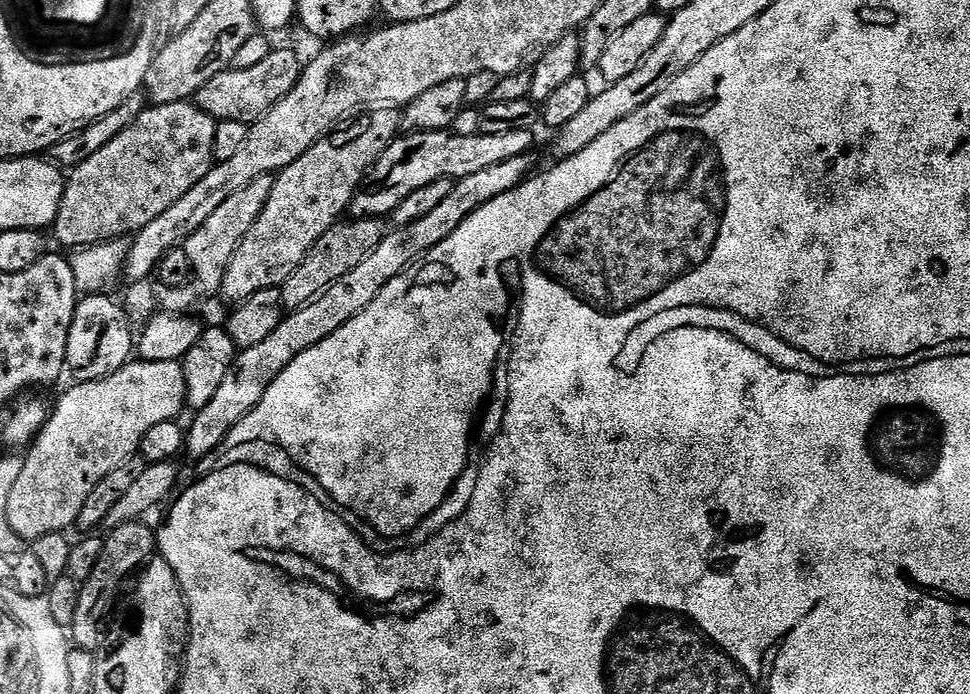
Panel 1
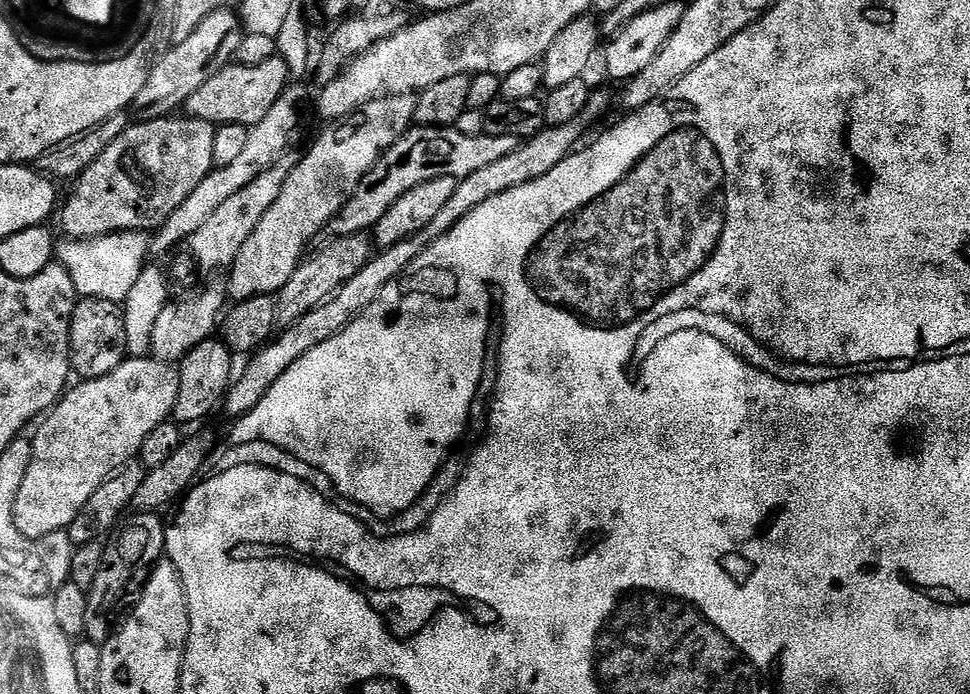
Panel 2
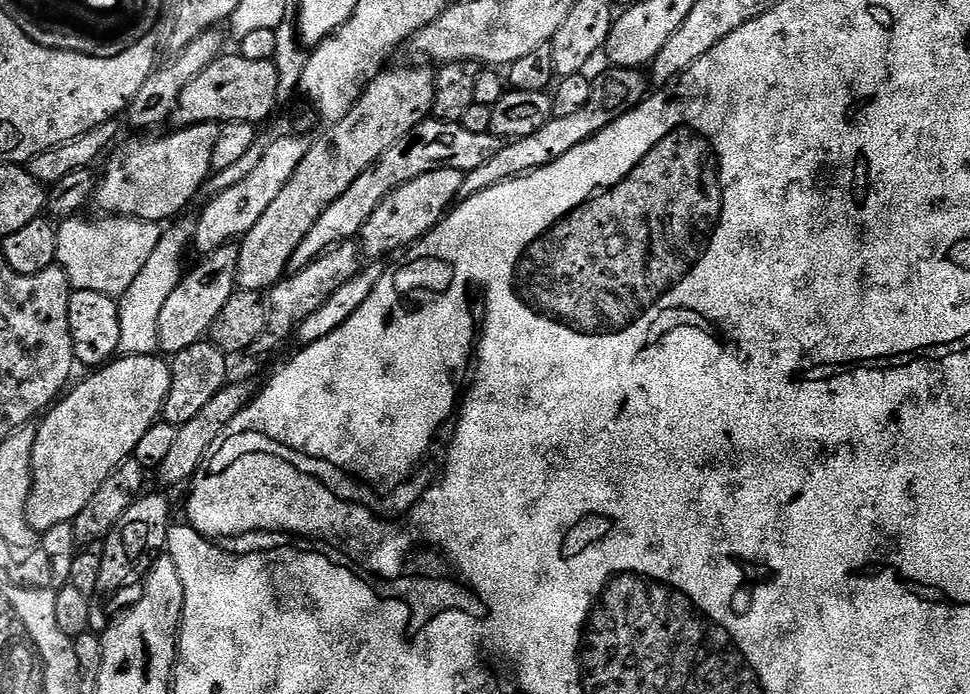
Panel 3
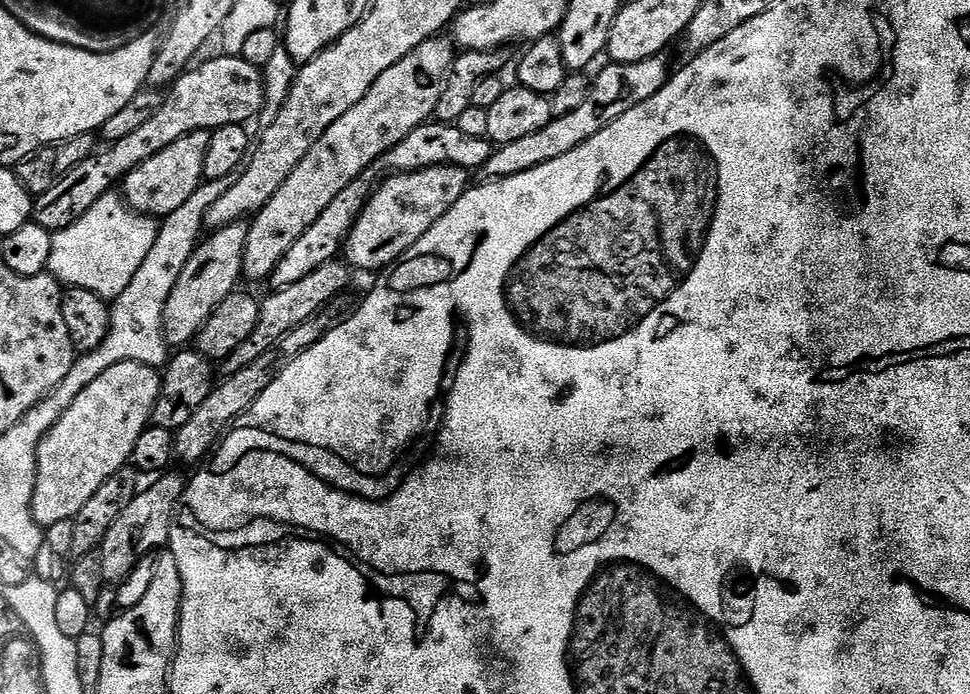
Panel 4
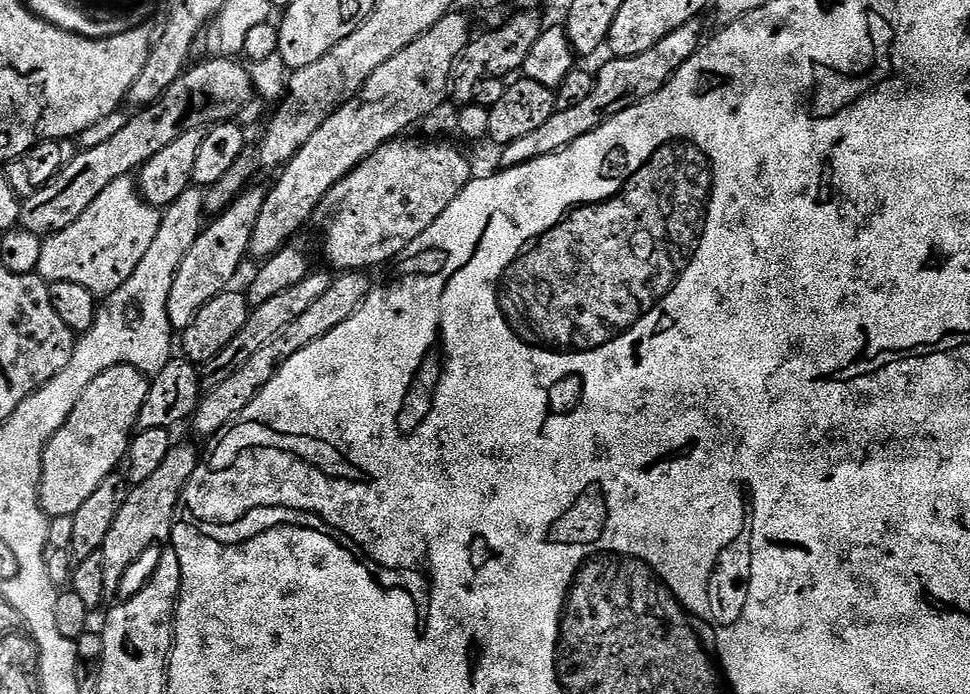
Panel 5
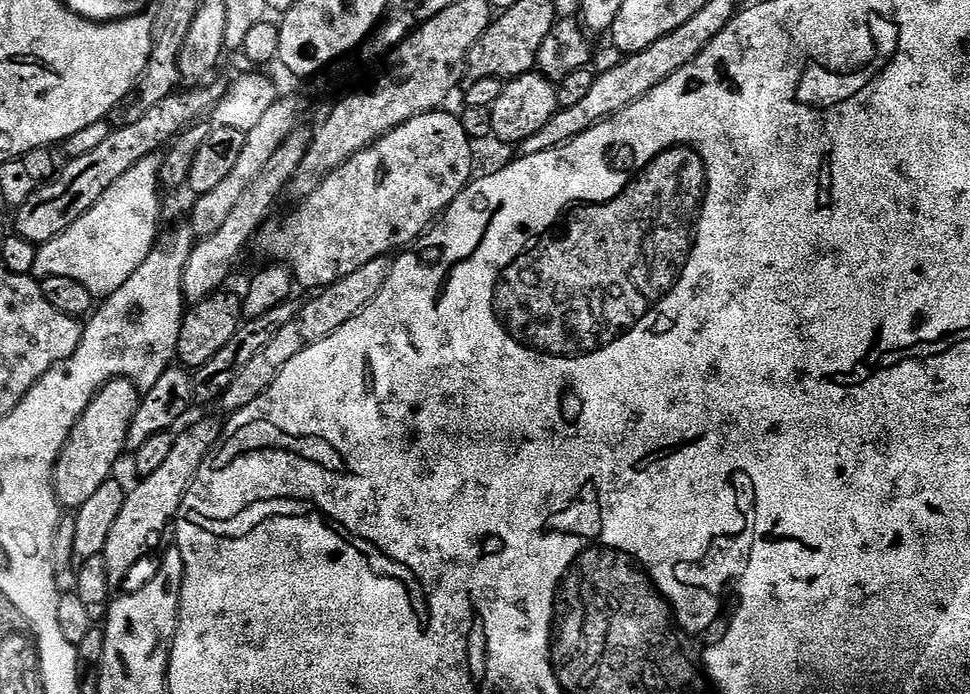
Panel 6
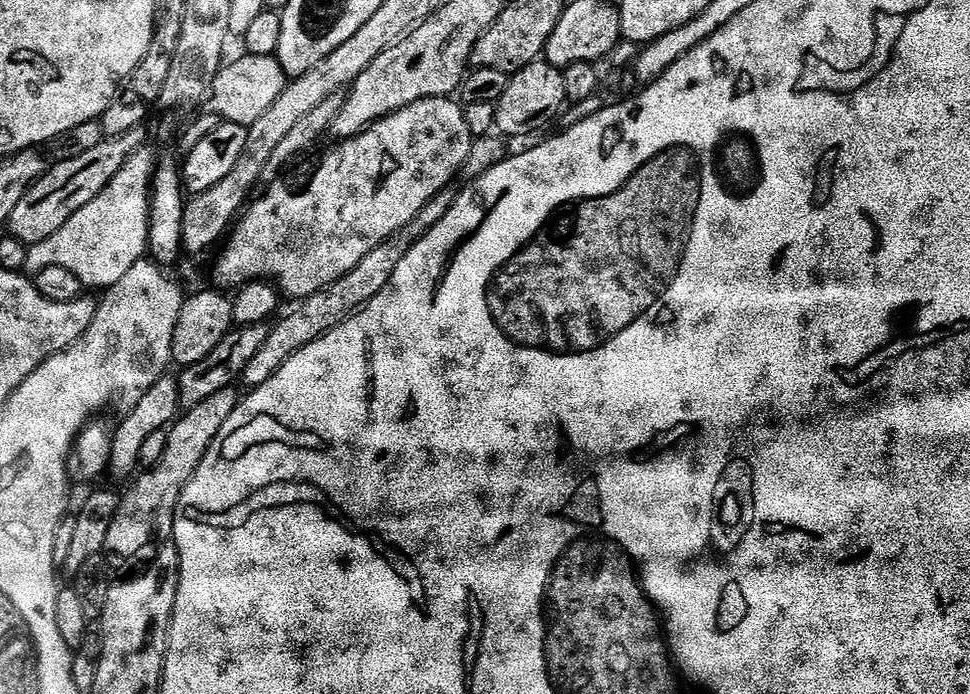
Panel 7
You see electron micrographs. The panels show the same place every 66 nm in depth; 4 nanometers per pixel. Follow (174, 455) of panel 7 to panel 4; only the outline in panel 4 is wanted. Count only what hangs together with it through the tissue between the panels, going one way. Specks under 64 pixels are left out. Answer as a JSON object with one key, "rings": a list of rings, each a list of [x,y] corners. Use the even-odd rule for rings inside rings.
{"rings":[[[171,472],[153,479],[156,481],[149,488],[148,485],[141,487],[134,502],[130,502],[130,506],[122,510],[118,522],[110,526],[110,534],[106,534],[106,538],[100,543],[98,550],[102,554],[102,574],[105,585],[122,583],[139,566],[143,556],[151,557],[153,553],[168,544],[174,517],[178,511],[178,505],[184,499],[186,487],[185,477],[182,478],[178,473]]]}

